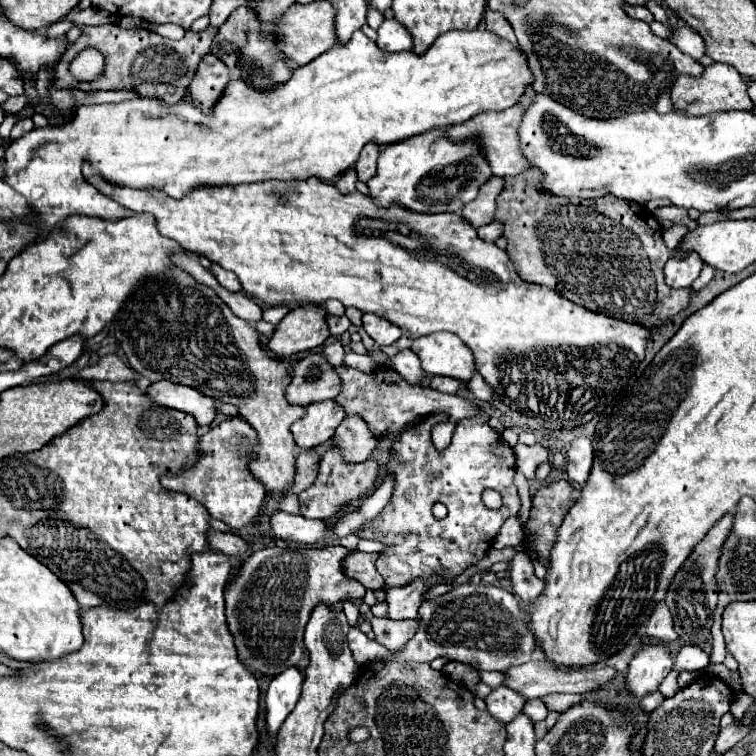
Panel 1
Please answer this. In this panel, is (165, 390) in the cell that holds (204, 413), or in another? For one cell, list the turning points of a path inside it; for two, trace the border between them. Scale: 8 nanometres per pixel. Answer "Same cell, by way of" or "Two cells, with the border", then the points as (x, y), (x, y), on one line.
Same cell, by way of (185, 397)

